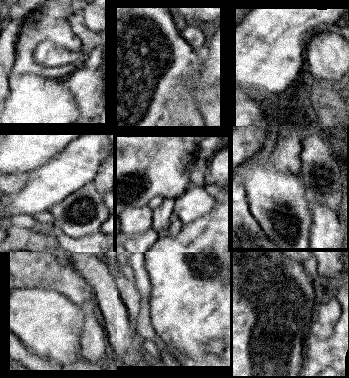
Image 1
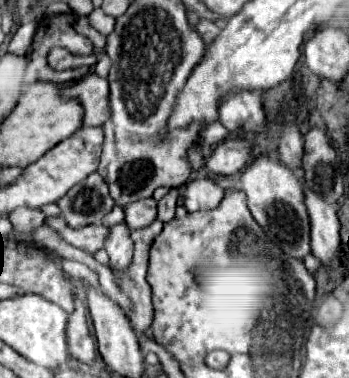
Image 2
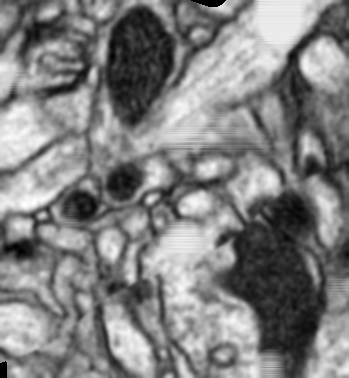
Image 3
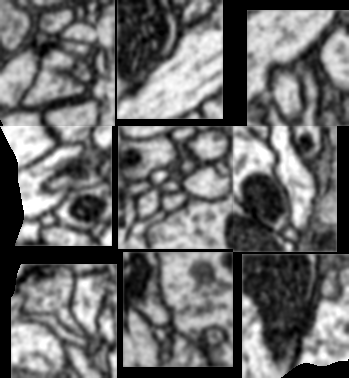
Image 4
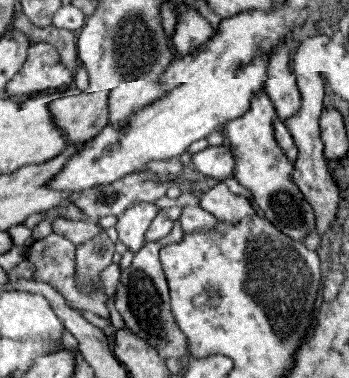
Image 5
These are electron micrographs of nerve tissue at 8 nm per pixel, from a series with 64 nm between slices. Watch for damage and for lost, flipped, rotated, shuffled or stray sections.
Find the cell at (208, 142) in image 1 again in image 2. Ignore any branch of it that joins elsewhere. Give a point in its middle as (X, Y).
(214, 134)

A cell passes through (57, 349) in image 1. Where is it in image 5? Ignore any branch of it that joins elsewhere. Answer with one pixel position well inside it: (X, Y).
(21, 316)

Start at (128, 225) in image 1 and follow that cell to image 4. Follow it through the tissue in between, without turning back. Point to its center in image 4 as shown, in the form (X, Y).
(150, 203)

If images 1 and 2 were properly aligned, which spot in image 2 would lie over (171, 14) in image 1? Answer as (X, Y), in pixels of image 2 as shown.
(184, 7)

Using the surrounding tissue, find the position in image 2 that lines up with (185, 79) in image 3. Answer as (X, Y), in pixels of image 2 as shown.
(194, 74)

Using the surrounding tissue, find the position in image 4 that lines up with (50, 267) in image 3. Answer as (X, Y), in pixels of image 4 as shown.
(71, 289)

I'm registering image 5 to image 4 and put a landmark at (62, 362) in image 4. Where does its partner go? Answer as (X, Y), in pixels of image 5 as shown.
(64, 334)

